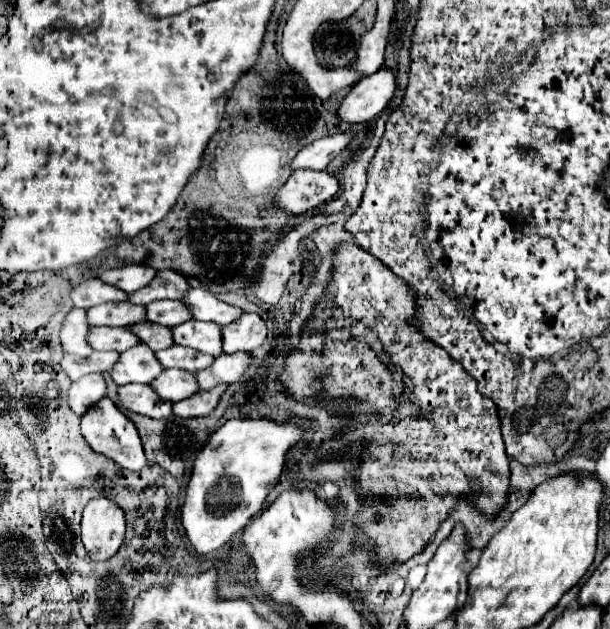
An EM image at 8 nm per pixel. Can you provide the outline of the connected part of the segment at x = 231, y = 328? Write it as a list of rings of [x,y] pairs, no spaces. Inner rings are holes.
[[[242,313],[232,325],[222,327],[222,351],[238,353],[260,347],[266,341],[266,323],[256,313]]]

